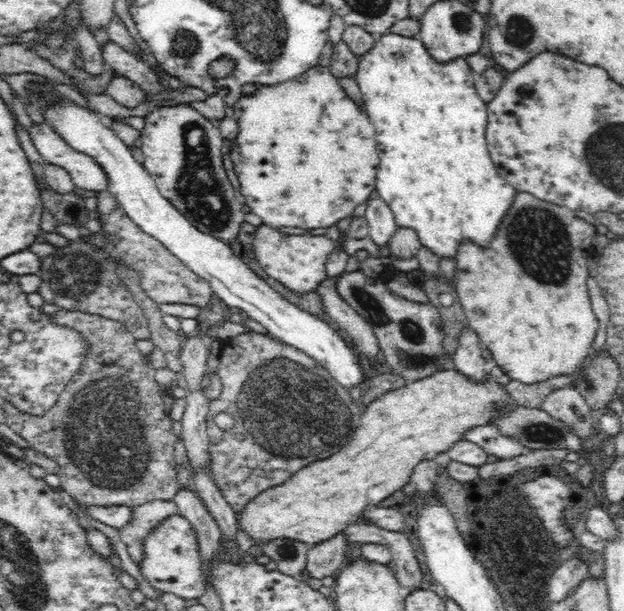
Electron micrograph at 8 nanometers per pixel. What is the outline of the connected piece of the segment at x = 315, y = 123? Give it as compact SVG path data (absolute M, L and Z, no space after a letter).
M317 64L287 82L256 85L254 93L242 94L232 106L238 132L231 140L230 154L246 205L263 224L273 228L289 226L310 230L337 225L376 190L379 154L375 148L375 128L369 115L348 97L330 67Z

